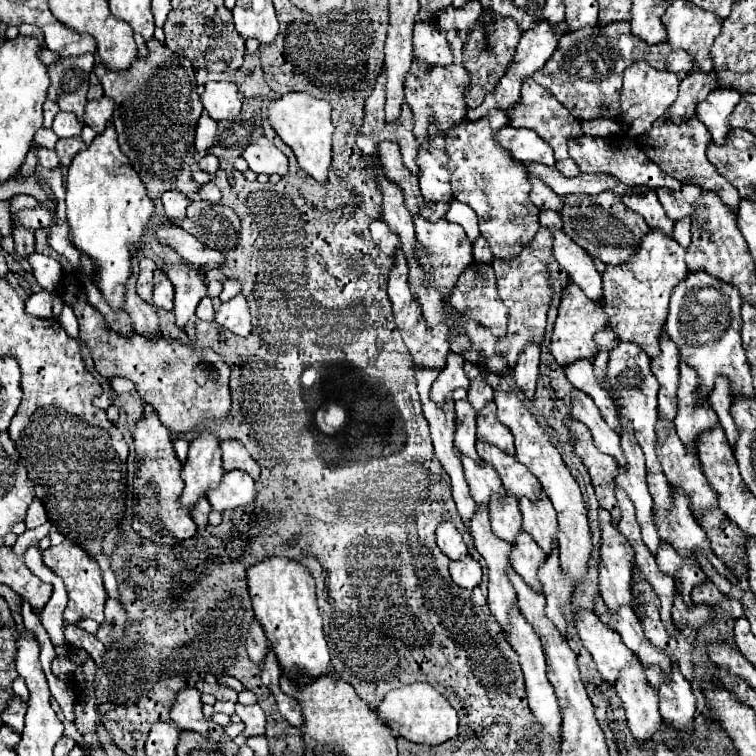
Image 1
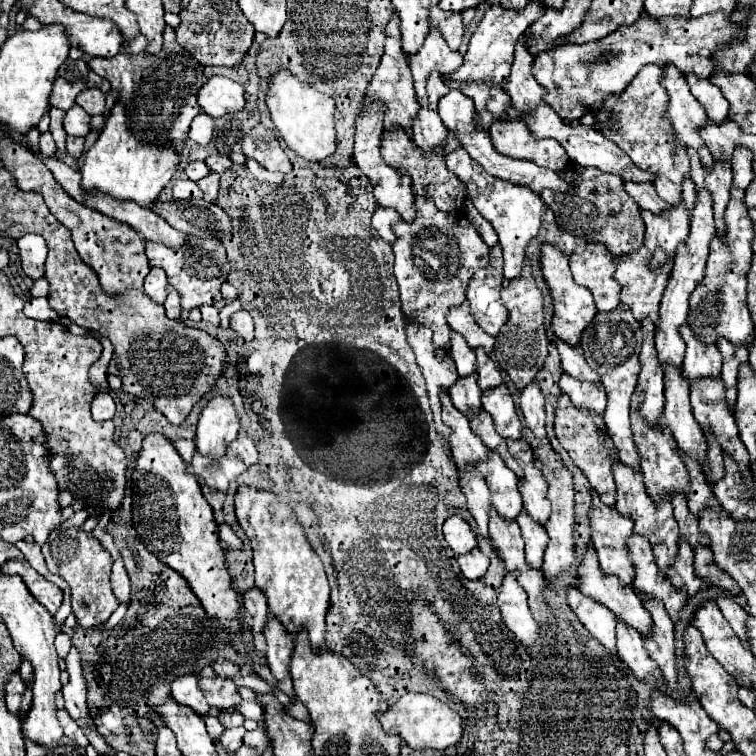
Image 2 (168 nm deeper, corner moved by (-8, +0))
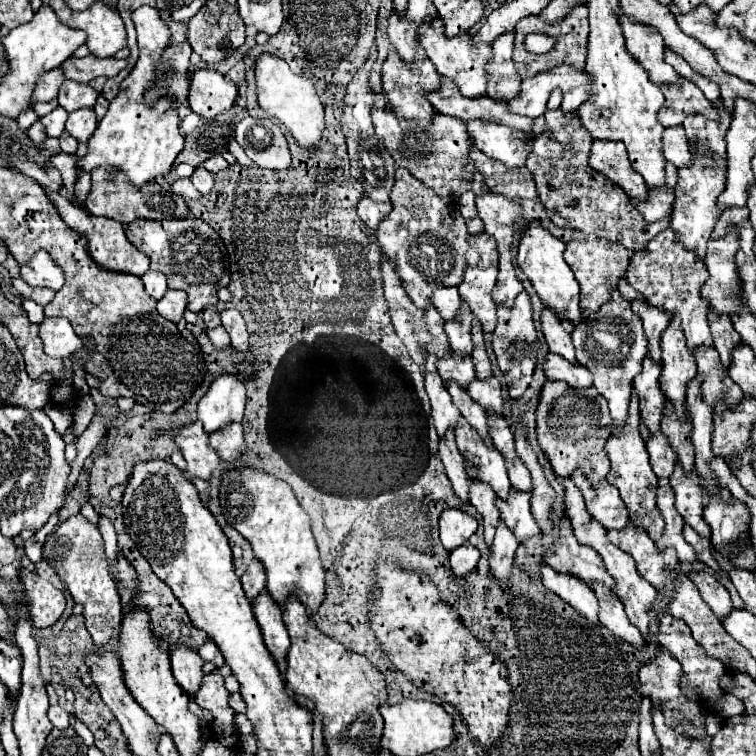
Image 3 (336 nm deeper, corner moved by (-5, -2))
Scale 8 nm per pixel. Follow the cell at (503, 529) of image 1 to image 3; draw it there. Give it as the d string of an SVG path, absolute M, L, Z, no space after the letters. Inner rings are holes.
M464 419L456 429L456 445L464 457L468 475L490 485L500 499L506 499L512 487L500 451L496 447L486 447L478 431L474 431Z

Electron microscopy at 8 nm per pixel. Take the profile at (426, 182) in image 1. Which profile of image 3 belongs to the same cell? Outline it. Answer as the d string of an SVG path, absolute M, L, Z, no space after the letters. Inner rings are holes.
M392 47L388 53L388 59L382 67L382 83L384 83L384 93L390 99L390 105L394 107L394 113L400 119L416 119L416 121L430 121L434 119L434 107L432 103L426 99L428 93L438 91L440 87L440 75L436 73L436 67L430 63L430 59L426 57L426 53L418 47L416 51L416 63L414 67L406 67L406 63L402 63L400 55L396 53L396 49Z

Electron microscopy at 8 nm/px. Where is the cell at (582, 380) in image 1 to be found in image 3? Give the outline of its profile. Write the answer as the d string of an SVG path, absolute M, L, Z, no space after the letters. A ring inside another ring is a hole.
M548 309L542 311L542 331L544 331L546 343L550 347L550 353L556 353L556 355L568 359L570 363L578 363L578 359L574 355L574 345L572 345L570 333L564 329L562 321Z

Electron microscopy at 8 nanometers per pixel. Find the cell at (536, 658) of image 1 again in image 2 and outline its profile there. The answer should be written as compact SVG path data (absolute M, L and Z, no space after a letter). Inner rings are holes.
M509 571L505 573L505 579L497 595L497 605L501 609L501 617L505 625L517 635L517 639L527 647L537 645L539 625L533 619L531 609L527 605L525 589L521 589L521 585L517 583L517 573L509 573Z

